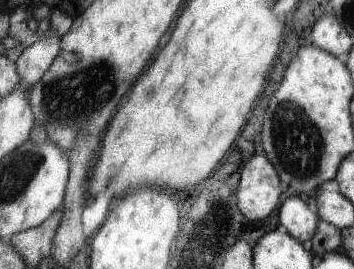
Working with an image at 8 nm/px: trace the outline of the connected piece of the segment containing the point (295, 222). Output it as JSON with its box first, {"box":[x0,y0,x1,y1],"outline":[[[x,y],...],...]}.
{"box":[278,196,319,243],"outline":[[[300,196],[287,198],[278,211],[281,228],[288,230],[300,243],[311,239],[318,227],[319,215],[314,215]]]}

